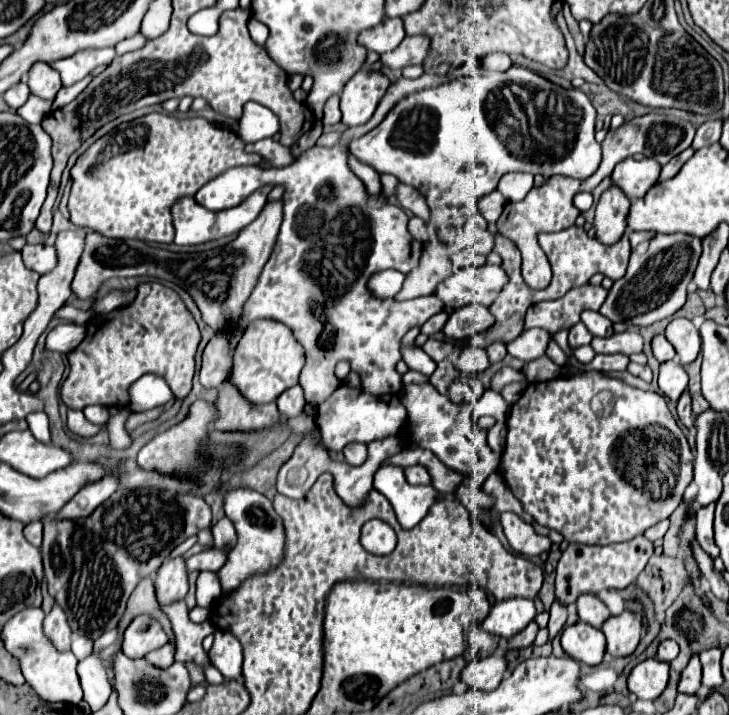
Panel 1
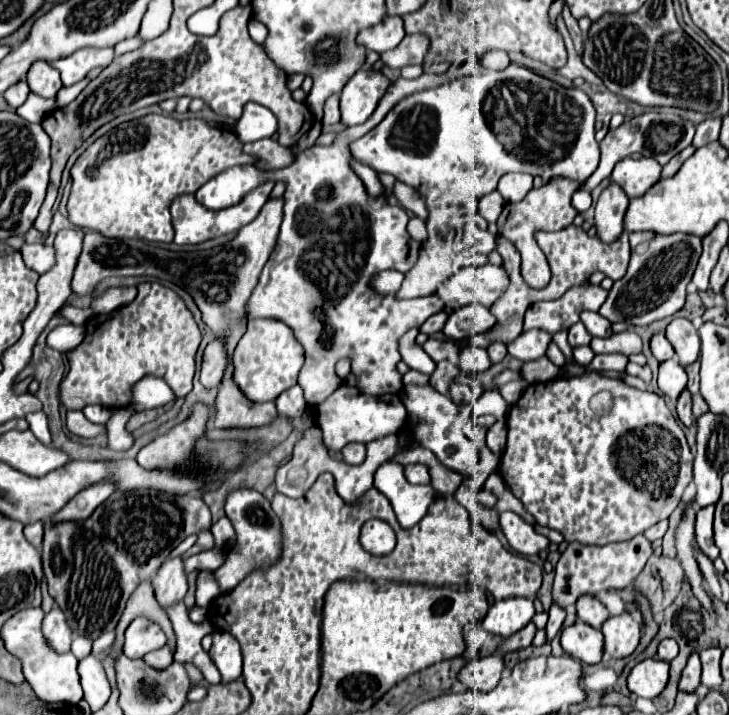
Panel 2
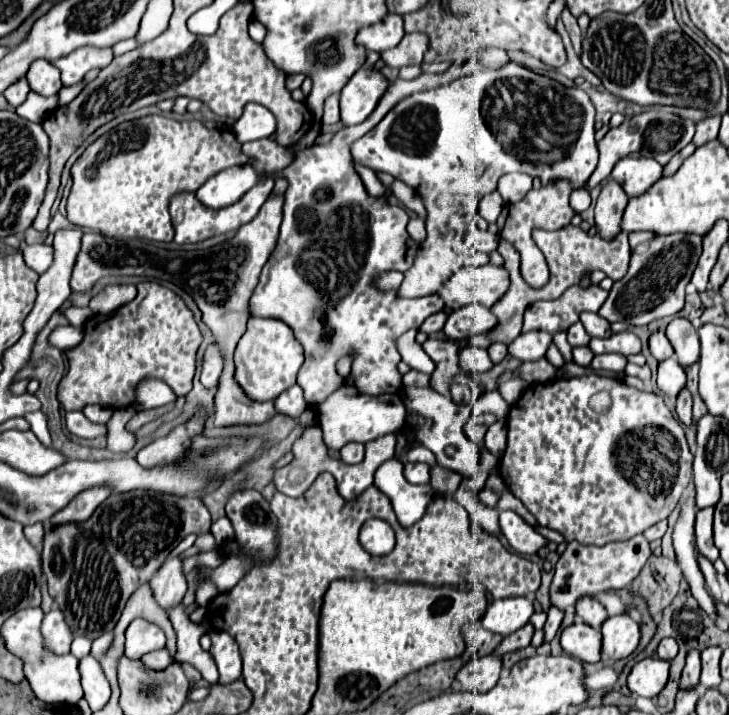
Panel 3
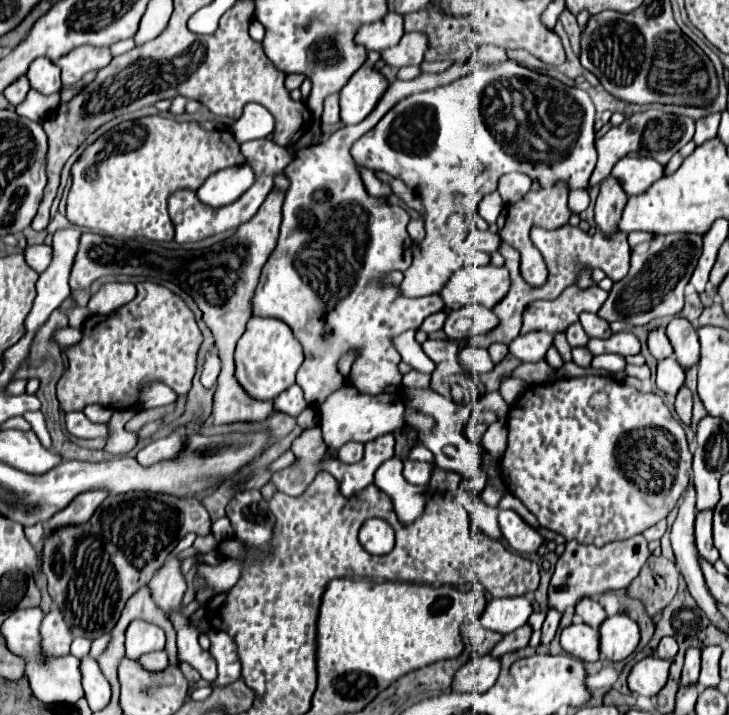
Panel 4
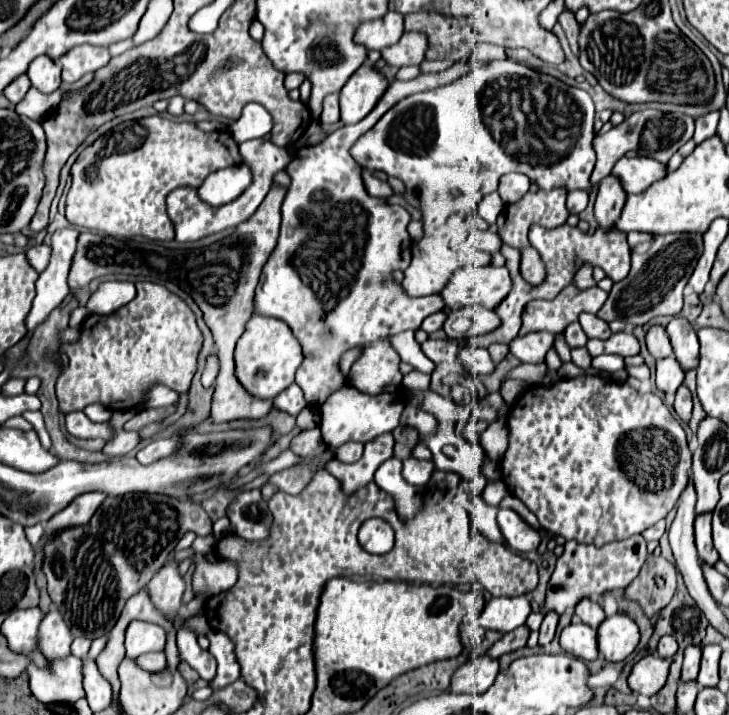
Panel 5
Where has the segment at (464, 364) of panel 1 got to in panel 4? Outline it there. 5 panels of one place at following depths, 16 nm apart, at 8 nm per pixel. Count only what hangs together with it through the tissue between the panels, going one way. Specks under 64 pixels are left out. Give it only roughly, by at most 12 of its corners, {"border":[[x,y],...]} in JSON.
{"border":[[466,346],[460,366],[466,372],[484,374],[494,368],[488,350]]}

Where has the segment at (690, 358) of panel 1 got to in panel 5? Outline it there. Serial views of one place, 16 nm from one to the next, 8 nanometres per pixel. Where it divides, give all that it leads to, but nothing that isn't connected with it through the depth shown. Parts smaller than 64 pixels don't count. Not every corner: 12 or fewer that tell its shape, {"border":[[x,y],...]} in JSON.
{"border":[[686,318],[666,326],[684,370],[698,364],[698,336]]}

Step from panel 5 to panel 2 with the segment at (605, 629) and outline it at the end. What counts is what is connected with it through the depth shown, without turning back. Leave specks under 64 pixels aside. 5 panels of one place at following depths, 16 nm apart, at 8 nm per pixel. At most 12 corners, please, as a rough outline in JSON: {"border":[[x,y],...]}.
{"border":[[630,612],[610,616],[604,626],[606,654],[630,656],[642,624]]}

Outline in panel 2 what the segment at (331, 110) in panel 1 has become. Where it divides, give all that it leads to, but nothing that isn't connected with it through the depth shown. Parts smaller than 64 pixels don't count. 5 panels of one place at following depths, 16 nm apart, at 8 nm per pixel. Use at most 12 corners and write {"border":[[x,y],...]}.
{"border":[[338,94],[324,106],[324,126],[340,122]]}

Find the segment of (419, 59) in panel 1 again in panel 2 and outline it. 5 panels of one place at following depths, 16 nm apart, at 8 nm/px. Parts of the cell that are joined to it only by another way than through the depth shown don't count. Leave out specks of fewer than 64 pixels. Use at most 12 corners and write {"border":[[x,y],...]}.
{"border":[[404,36],[380,58],[388,68],[422,64],[428,36]]}

